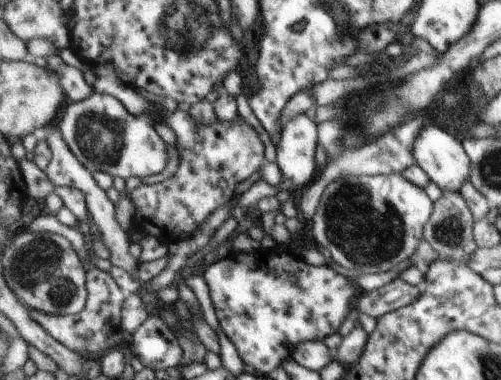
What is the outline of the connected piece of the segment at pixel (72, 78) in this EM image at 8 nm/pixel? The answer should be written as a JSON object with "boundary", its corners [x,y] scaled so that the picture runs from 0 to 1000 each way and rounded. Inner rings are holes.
{"boundary":[[[118,145],[98,150],[92,176],[122,200],[122,218],[132,239],[132,268],[136,274],[172,263],[194,242],[188,226],[180,226],[176,216],[168,213],[164,184],[130,168],[128,158],[124,158]]]}

